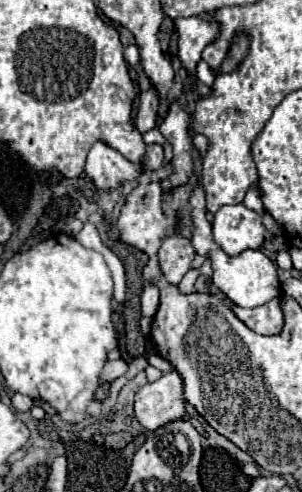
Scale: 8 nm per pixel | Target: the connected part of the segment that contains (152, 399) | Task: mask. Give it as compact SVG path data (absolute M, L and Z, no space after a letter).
M172 371L164 373L158 381L140 387L134 399L134 413L138 423L148 431L156 431L162 423L182 419L182 377Z

